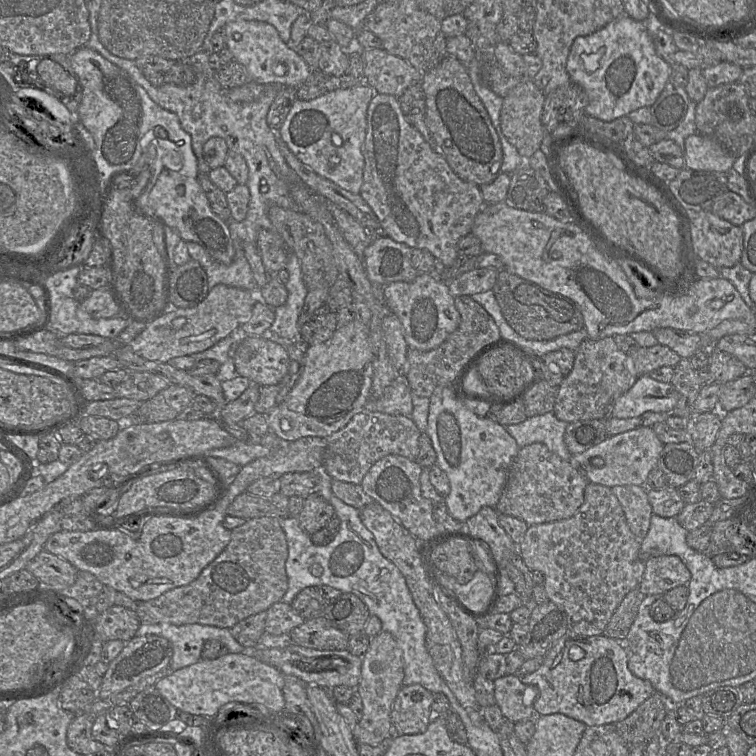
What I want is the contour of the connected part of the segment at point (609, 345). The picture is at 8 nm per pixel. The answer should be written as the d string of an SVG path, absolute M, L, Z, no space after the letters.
M614 337L584 340L577 349L574 365L559 386L554 405L556 417L567 423L609 419L615 401L636 382L638 377L631 368L629 356L619 350Z

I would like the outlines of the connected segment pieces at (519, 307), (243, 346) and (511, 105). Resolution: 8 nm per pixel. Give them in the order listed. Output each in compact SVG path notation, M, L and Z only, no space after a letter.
M505 268L498 271L492 291L506 322L525 339L551 340L584 328L583 315L573 300L512 274Z
M242 336L234 351L234 365L239 376L249 379L252 384L269 386L280 384L289 372L290 358L286 348L262 336Z
M525 79L504 98L500 125L508 142L524 159L529 159L545 136L542 111L545 95L533 79Z

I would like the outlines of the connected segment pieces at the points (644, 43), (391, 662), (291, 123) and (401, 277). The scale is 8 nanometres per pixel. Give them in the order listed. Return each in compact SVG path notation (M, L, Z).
M623 13L594 33L574 39L567 72L588 96L585 113L610 122L641 107L651 107L670 79L671 64L656 53L645 23Z
M385 631L377 634L362 657L361 676L355 689L362 700L362 718L352 727L356 743L378 746L393 736L391 711L393 703L402 688L404 678L404 662L402 651L394 637Z
M362 81L351 88L326 92L313 100L297 99L278 131L278 138L318 175L349 192L360 193L364 173L363 145L367 133L367 110L374 95L374 89Z
M380 234L364 250L363 262L369 280L385 286L391 282L412 282L419 272L411 263L413 249Z

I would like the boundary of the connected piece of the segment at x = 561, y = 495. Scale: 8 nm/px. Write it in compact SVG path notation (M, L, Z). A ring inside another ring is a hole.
M532 443L518 450L507 482L495 506L499 514L523 520L529 526L568 519L584 502L587 479L543 443Z

